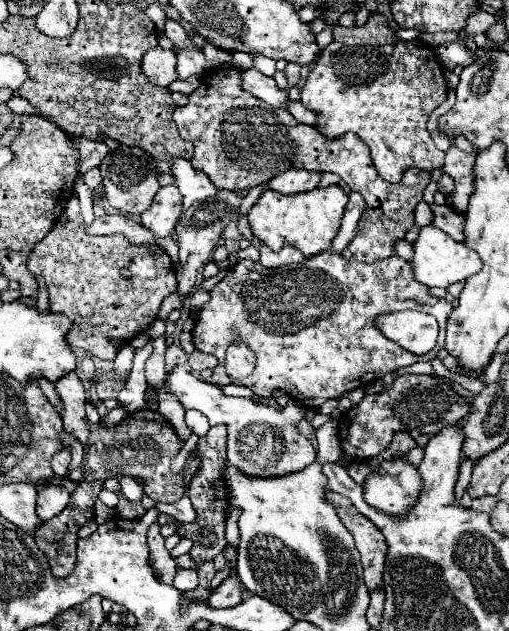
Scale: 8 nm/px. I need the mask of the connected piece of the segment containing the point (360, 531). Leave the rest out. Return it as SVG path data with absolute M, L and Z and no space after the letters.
M328 490L326 500L336 508L340 520L344 526L350 530L354 536L356 548L362 558L362 568L364 568L364 580L368 590L374 590L376 586L382 586L382 572L384 572L384 556L386 556L386 542L382 532L368 520L364 518L348 498Z

